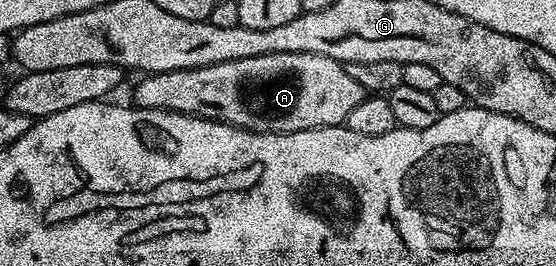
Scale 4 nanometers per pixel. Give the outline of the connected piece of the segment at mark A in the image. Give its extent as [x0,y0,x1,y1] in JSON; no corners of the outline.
[133,52,365,134]

